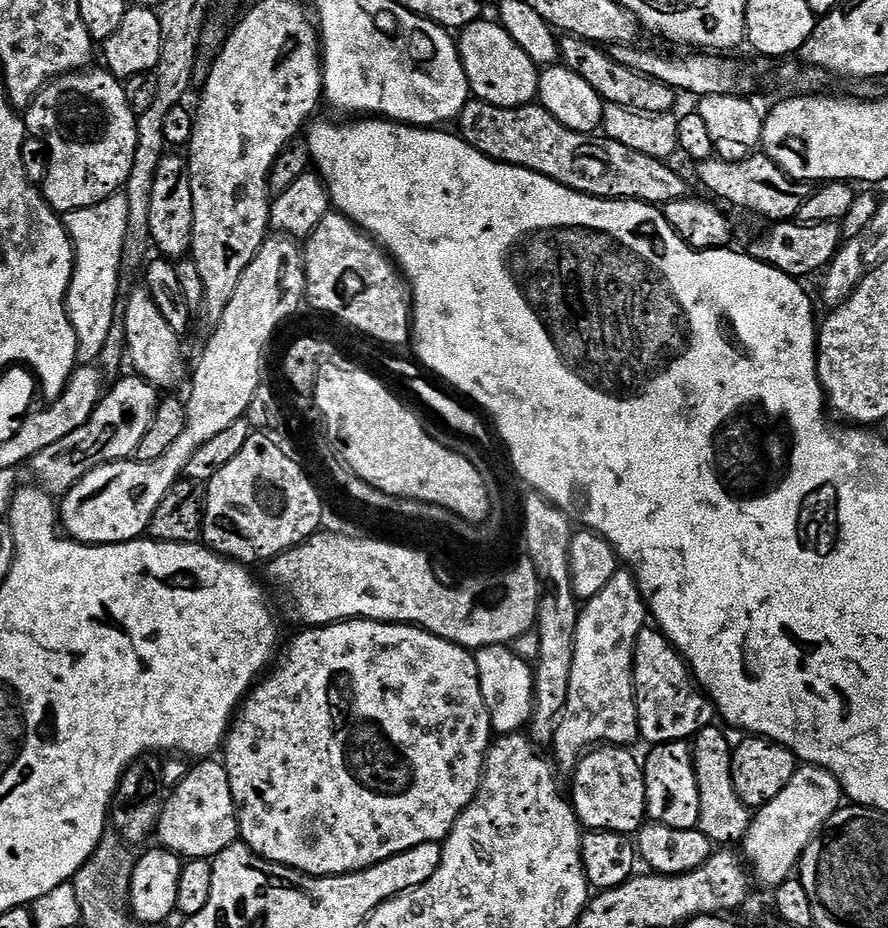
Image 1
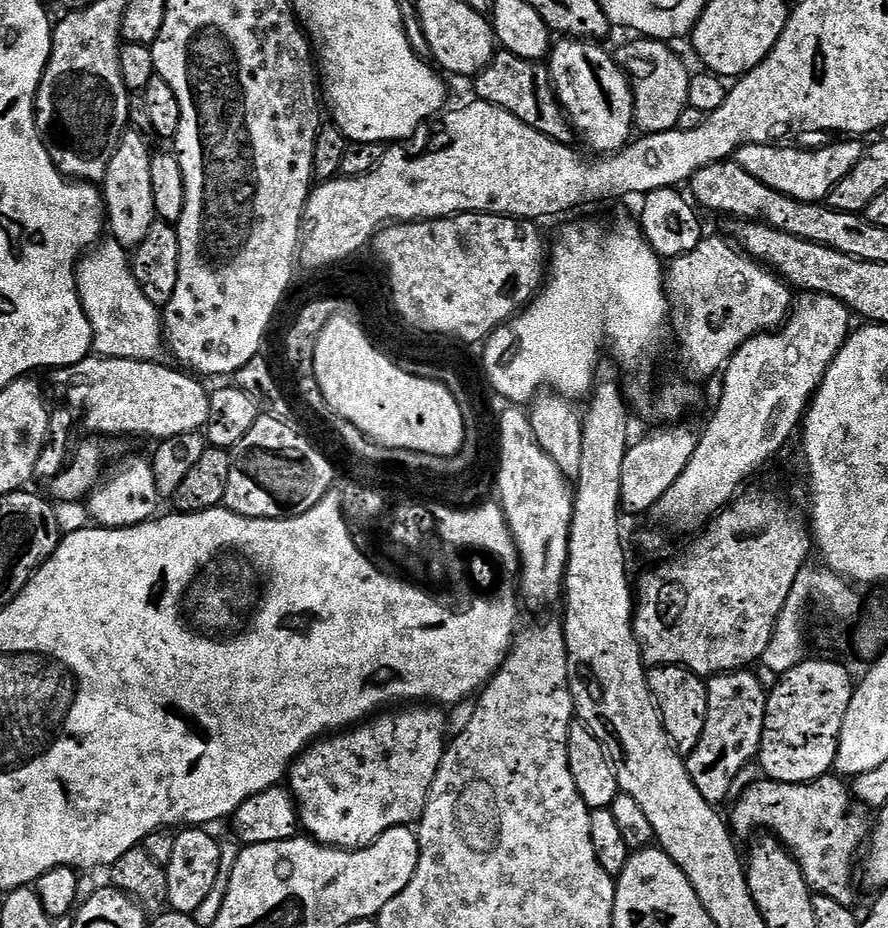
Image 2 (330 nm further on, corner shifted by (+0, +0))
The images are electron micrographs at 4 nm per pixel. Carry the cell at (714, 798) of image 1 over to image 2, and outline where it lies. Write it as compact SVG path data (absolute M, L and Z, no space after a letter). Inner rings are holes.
M839 775L819 776L808 784L791 784L765 778L750 785L731 807L730 827L737 837L767 830L799 862L813 893L834 898L834 902L855 905L852 867L855 864L857 867L858 857L869 839L870 816L857 803L851 787Z

